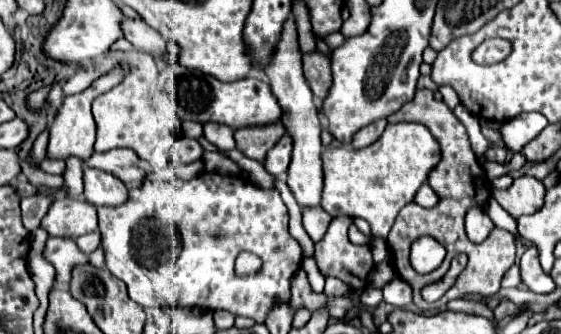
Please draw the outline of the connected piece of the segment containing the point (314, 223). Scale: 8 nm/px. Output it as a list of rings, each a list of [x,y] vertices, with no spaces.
[[[321,206],[303,208],[303,228],[313,242],[319,242],[325,236],[329,222],[331,222],[331,216],[325,214],[325,210]]]

